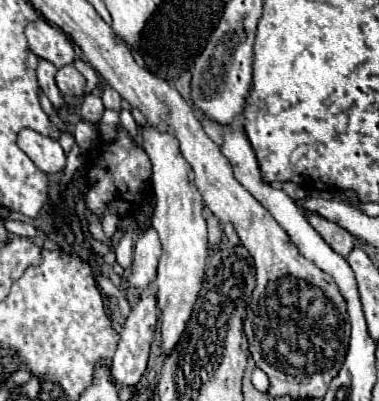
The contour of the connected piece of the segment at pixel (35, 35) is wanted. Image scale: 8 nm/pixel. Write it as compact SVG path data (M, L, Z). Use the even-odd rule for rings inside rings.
M38 19L26 27L26 37L34 55L50 61L54 67L74 63L74 47L66 33L44 19Z

